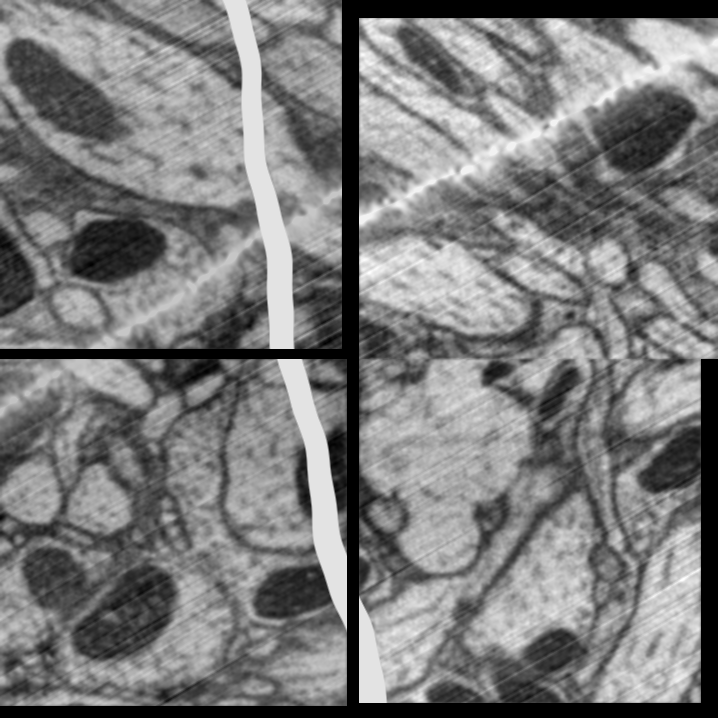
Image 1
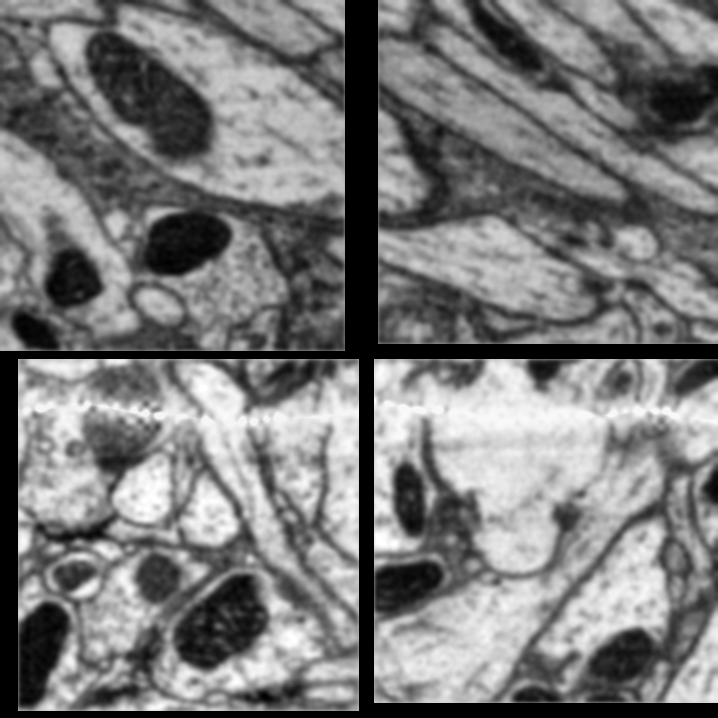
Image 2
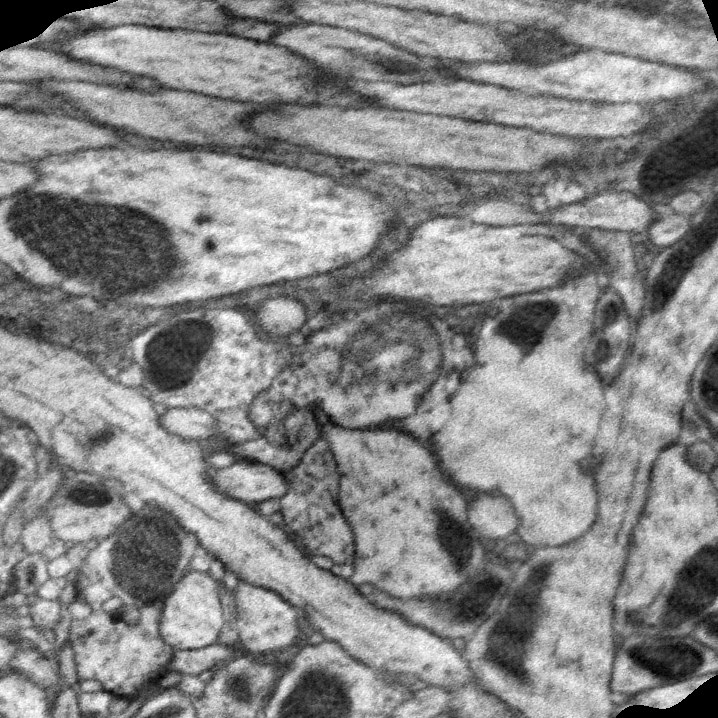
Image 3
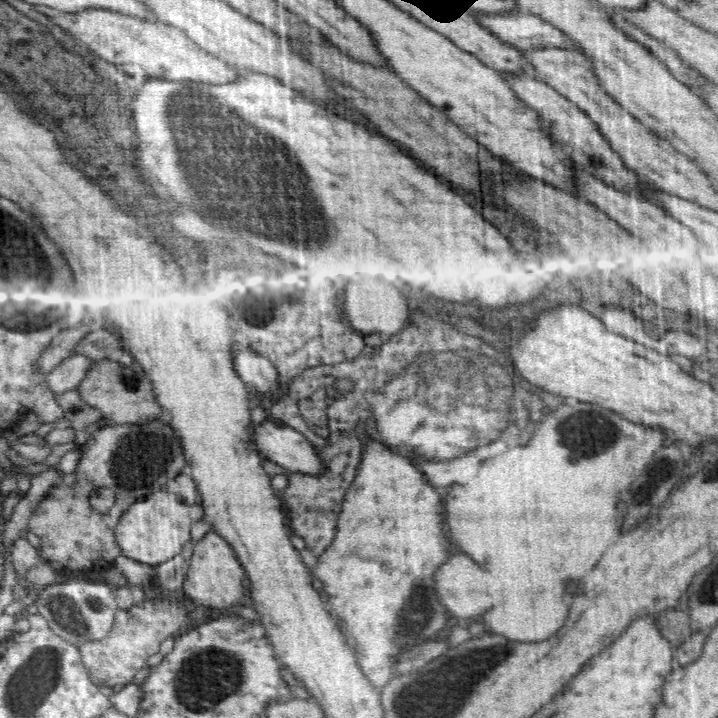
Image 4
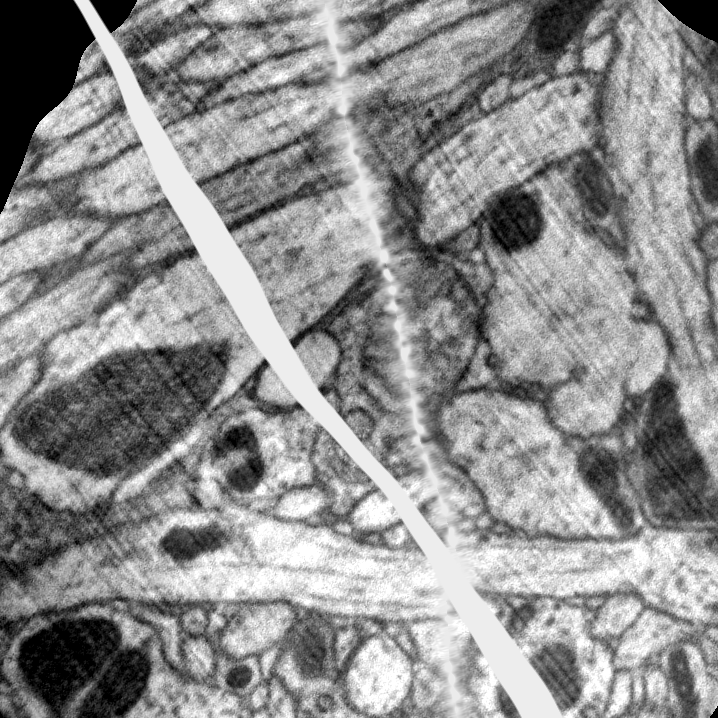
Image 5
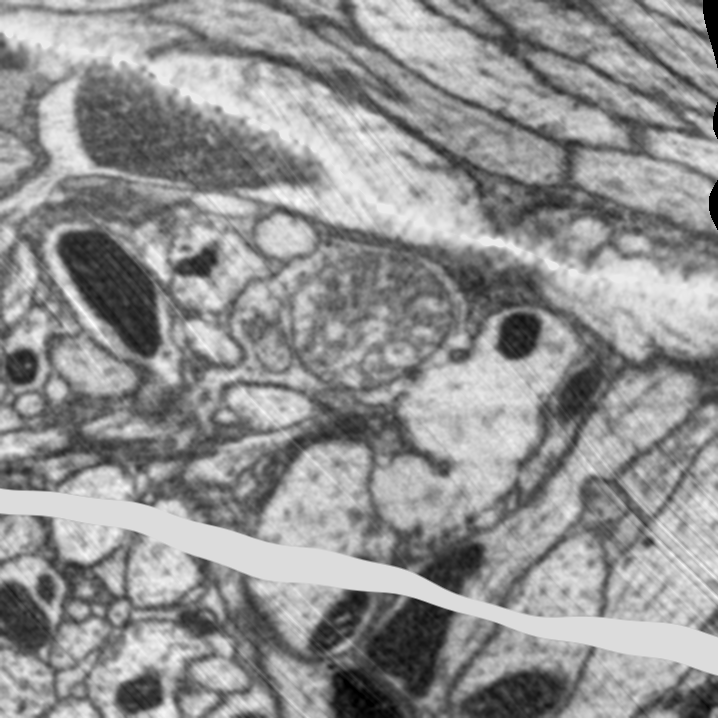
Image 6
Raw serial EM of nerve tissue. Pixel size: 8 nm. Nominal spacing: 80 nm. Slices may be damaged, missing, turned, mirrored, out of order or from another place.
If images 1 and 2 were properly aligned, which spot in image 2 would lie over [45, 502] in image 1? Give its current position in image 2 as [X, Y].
[161, 503]

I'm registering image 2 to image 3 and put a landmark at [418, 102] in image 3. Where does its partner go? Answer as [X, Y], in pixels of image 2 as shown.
[541, 110]

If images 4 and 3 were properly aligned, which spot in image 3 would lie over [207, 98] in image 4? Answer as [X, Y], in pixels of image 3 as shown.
[45, 204]

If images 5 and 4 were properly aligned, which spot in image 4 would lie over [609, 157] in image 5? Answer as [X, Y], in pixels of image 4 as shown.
[687, 484]

